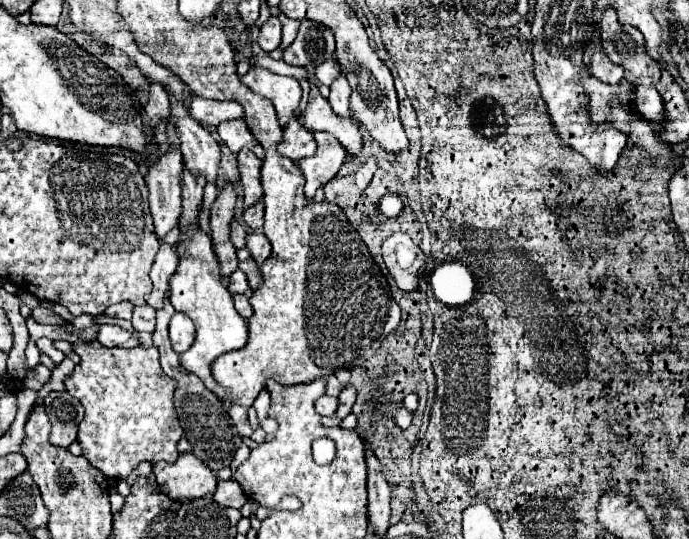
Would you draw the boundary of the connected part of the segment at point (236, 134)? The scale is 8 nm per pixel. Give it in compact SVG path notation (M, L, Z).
M231 119L231 121L223 121L217 127L217 133L221 137L221 141L233 151L239 153L243 147L249 147L251 151L255 151L257 157L263 159L263 147L259 145L259 141L251 135L251 131L247 129L243 119Z

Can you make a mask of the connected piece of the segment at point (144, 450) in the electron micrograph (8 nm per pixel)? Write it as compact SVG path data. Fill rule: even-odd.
M31 317L27 319L29 342L25 350L27 367L35 367L40 356L32 354L34 341L41 337L71 341L81 363L73 373L65 377L67 391L77 397L85 407L85 417L79 423L77 441L83 447L83 457L109 477L125 479L141 461L167 461L173 463L179 457L177 441L183 435L179 419L173 409L175 379L167 377L159 365L157 347L133 347L133 349L107 349L99 341L83 341L67 333L57 325L39 325ZM91 389L93 393L87 393ZM113 427L119 433L113 433Z

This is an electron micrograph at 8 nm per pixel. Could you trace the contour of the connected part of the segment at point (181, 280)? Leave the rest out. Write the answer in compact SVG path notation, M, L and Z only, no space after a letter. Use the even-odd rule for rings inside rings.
M195 225L195 229L189 231L185 243L177 245L177 255L179 255L179 265L175 275L169 281L169 291L171 291L171 305L175 311L183 311L191 317L195 323L195 341L193 345L181 353L181 367L189 373L195 373L199 379L203 379L205 387L213 391L223 403L227 401L227 393L219 383L213 379L211 373L211 363L231 351L243 349L247 345L247 321L237 313L231 301L231 293L225 287L225 279L219 271L217 257L211 247L211 239Z

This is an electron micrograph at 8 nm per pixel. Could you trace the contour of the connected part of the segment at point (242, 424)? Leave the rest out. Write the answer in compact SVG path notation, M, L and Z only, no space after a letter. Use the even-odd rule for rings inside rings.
M231 405L229 409L229 417L233 419L237 431L241 437L249 437L253 433L251 425L249 425L249 419L247 419L247 407L241 407L241 405Z

